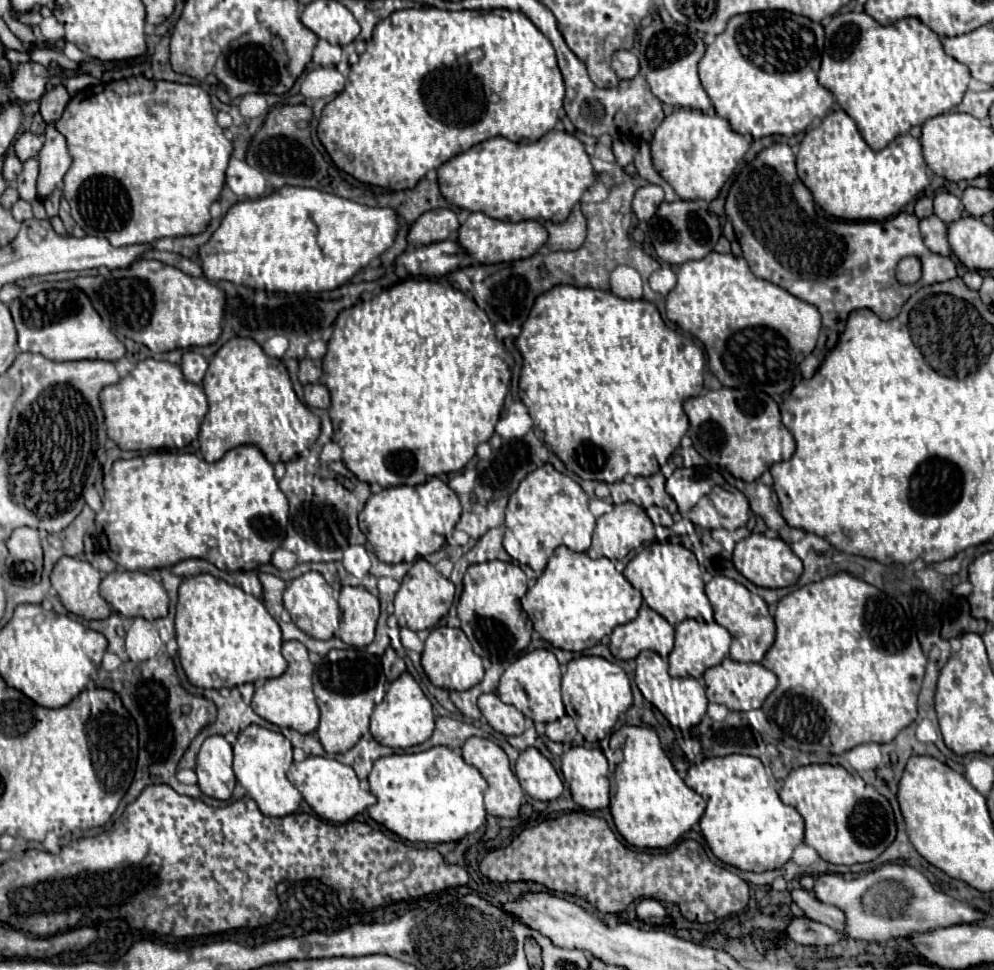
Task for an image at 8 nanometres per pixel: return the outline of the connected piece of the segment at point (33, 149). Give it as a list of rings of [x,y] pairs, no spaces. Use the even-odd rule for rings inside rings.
[[[22,133],[16,141],[14,141],[14,151],[16,151],[16,157],[20,161],[26,161],[26,159],[32,159],[32,157],[38,157],[40,149],[42,149],[42,137],[40,135],[34,135],[34,133]]]

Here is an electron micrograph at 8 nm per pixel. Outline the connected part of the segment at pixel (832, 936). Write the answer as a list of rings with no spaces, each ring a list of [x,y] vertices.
[[[794,917],[785,929],[785,933],[790,940],[798,945],[832,945],[842,939],[840,933],[834,929],[806,919],[805,917]]]

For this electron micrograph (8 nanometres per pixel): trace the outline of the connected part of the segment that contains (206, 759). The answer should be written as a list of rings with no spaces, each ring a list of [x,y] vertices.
[[[212,735],[202,743],[194,771],[204,795],[214,799],[232,797],[232,789],[236,785],[232,746],[222,735]]]

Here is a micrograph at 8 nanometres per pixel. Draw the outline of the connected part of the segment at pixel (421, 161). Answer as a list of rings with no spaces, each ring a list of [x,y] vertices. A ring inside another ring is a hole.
[[[420,7],[420,9],[402,9],[402,11],[394,11],[392,17],[386,17],[384,21],[380,21],[374,27],[374,35],[366,47],[366,51],[360,55],[360,61],[356,65],[350,67],[348,62],[343,61],[340,55],[338,66],[344,64],[342,74],[348,76],[348,87],[336,95],[334,101],[330,101],[320,117],[318,123],[318,139],[322,141],[322,145],[326,147],[328,155],[332,157],[332,161],[346,173],[350,173],[352,177],[356,177],[362,183],[370,183],[370,185],[378,185],[378,187],[388,187],[388,189],[412,189],[430,169],[438,169],[442,163],[446,163],[448,159],[468,151],[470,147],[502,135],[510,141],[538,141],[542,135],[546,135],[548,131],[554,129],[554,125],[560,119],[559,114],[562,111],[564,99],[564,81],[558,65],[556,65],[556,55],[554,55],[554,47],[548,41],[548,37],[544,37],[534,23],[522,12],[510,12],[508,9],[490,9],[490,11],[444,11],[444,9],[436,9],[436,7]]]

